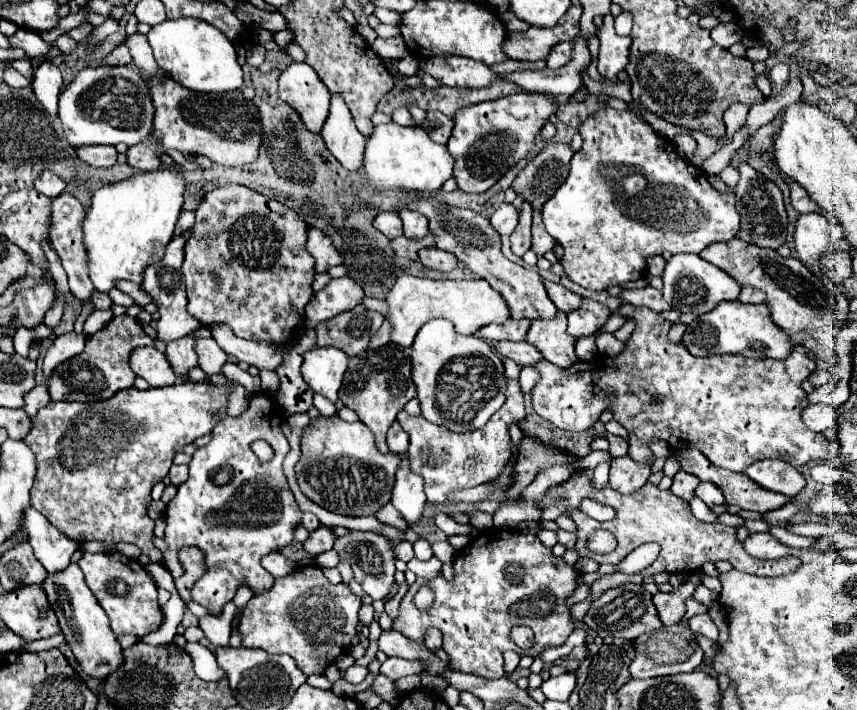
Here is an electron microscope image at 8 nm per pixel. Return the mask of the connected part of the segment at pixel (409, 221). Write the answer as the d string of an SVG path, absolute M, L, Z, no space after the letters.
M399 210L399 216L403 220L403 234L409 240L417 240L417 238L425 238L429 234L429 226L427 226L427 218L413 212L413 210Z

